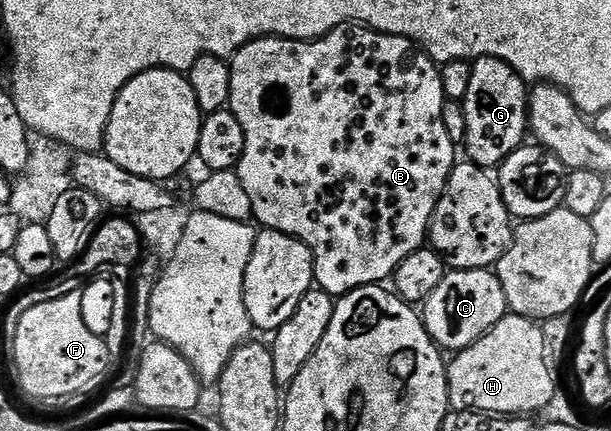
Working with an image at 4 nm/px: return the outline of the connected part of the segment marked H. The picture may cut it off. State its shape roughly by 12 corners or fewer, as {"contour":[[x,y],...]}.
{"contour":[[509,312],[448,367],[448,404],[533,415],[556,393],[544,330]]}

